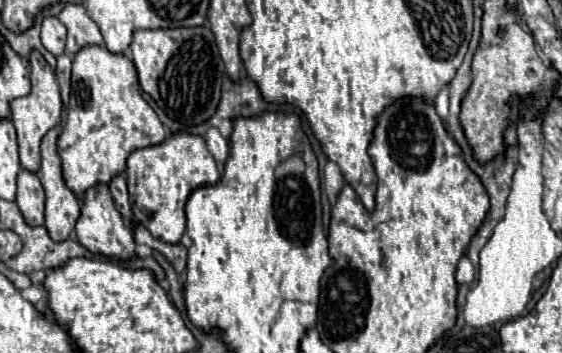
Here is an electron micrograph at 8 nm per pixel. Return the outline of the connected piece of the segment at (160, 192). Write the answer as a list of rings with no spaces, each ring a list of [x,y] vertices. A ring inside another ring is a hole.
[[[171,135],[161,145],[133,151],[127,159],[127,185],[135,219],[149,229],[151,235],[173,245],[181,241],[187,229],[185,201],[189,193],[201,185],[217,185],[217,181],[221,181],[219,165],[211,157],[205,139],[197,135]]]

